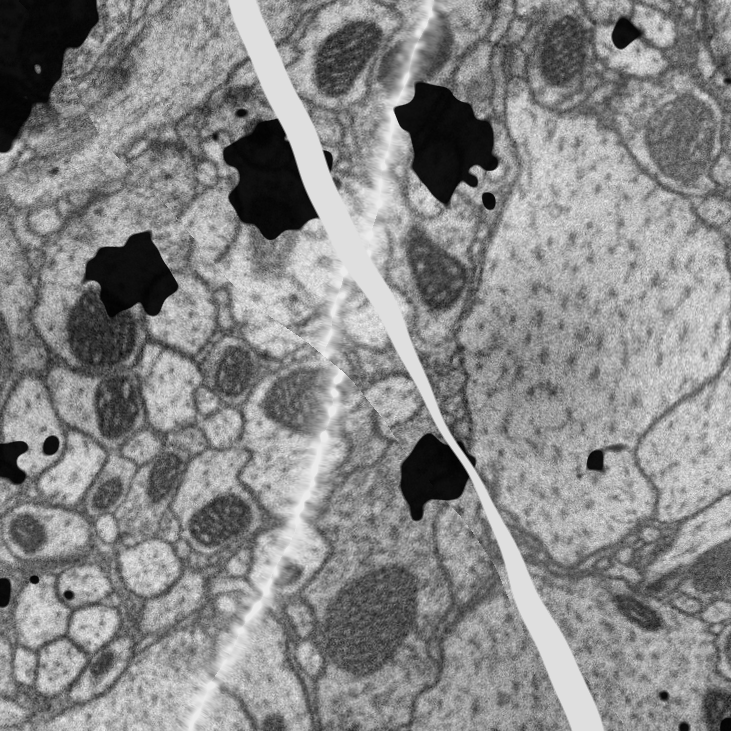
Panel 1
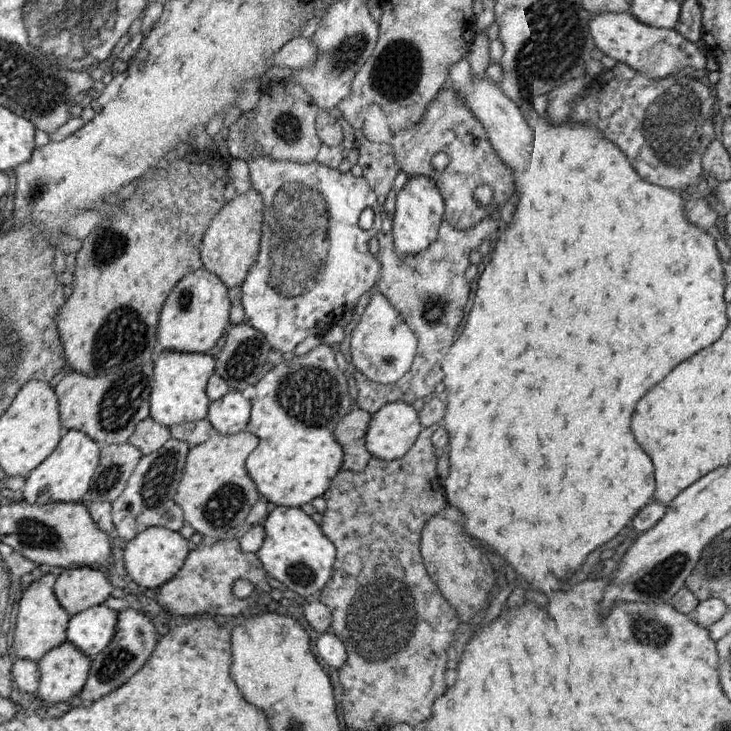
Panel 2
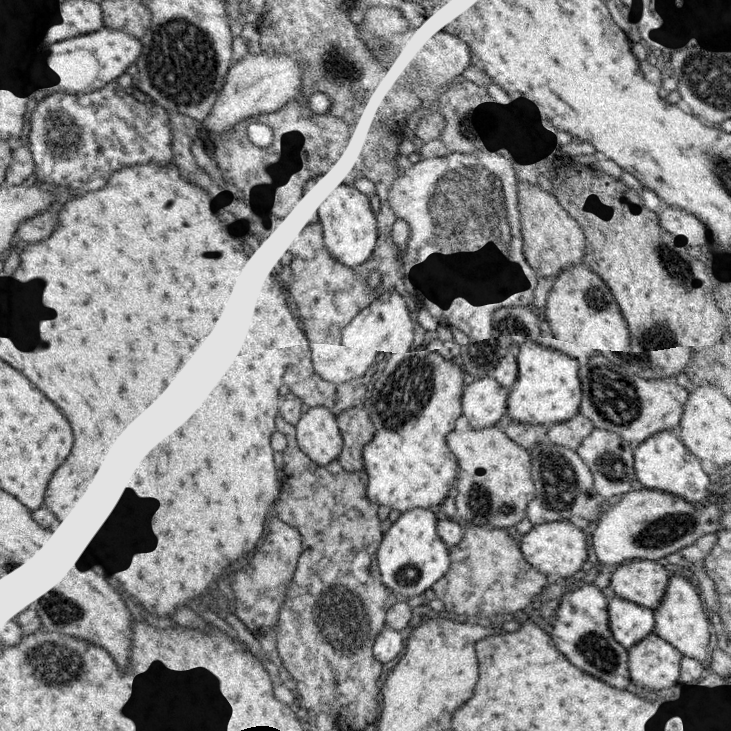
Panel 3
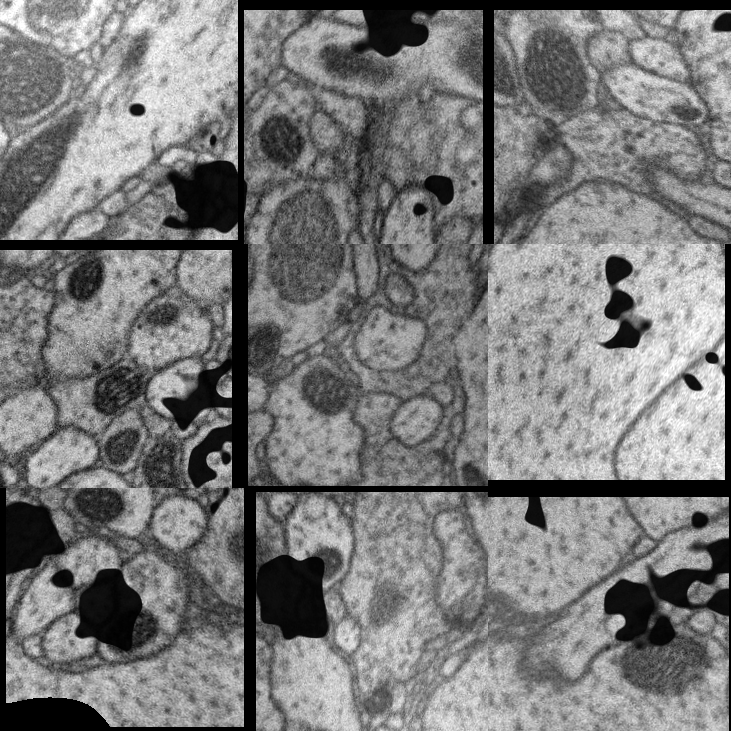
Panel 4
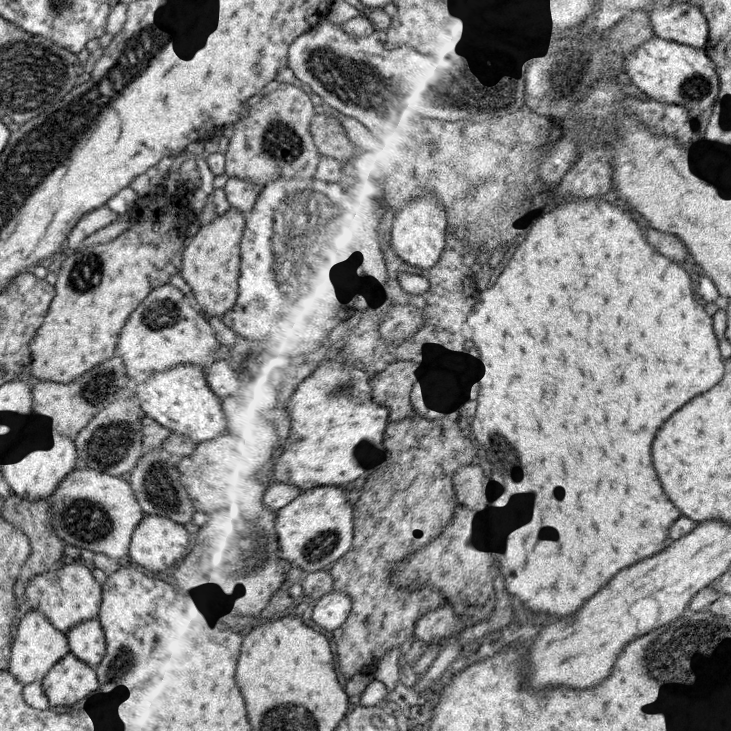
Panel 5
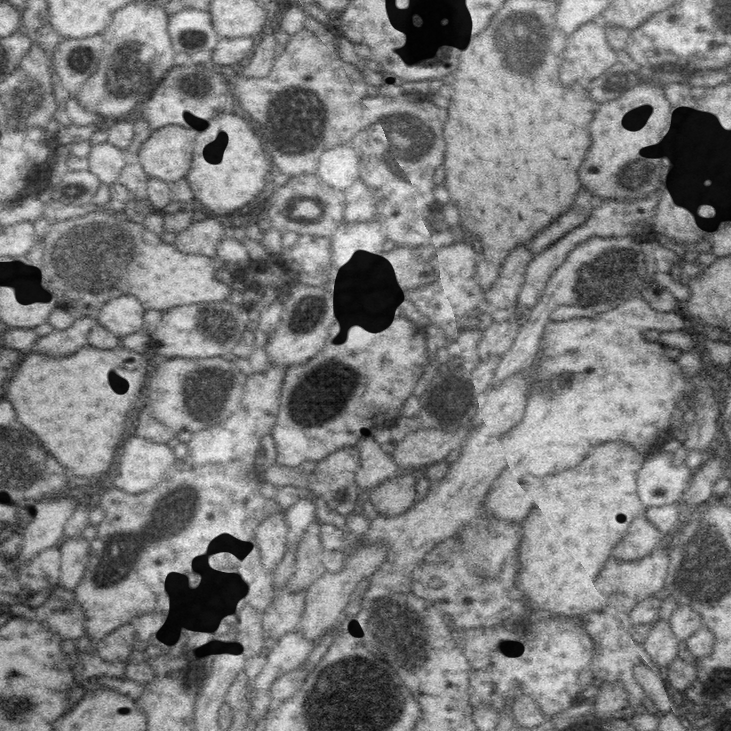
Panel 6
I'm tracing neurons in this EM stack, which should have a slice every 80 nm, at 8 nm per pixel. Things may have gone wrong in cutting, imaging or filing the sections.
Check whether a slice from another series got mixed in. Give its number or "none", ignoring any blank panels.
6

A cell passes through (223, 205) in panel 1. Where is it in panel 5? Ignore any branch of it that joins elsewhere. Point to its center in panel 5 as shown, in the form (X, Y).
(210, 261)

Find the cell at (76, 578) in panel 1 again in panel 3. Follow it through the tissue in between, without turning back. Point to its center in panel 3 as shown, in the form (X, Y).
(640, 580)

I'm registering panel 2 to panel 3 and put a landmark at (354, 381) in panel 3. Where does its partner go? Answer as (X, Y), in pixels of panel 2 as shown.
(365, 385)

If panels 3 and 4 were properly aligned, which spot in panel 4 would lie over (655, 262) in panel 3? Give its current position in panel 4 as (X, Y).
(107, 271)

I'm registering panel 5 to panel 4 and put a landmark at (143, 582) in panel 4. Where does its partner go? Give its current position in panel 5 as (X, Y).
(128, 609)

